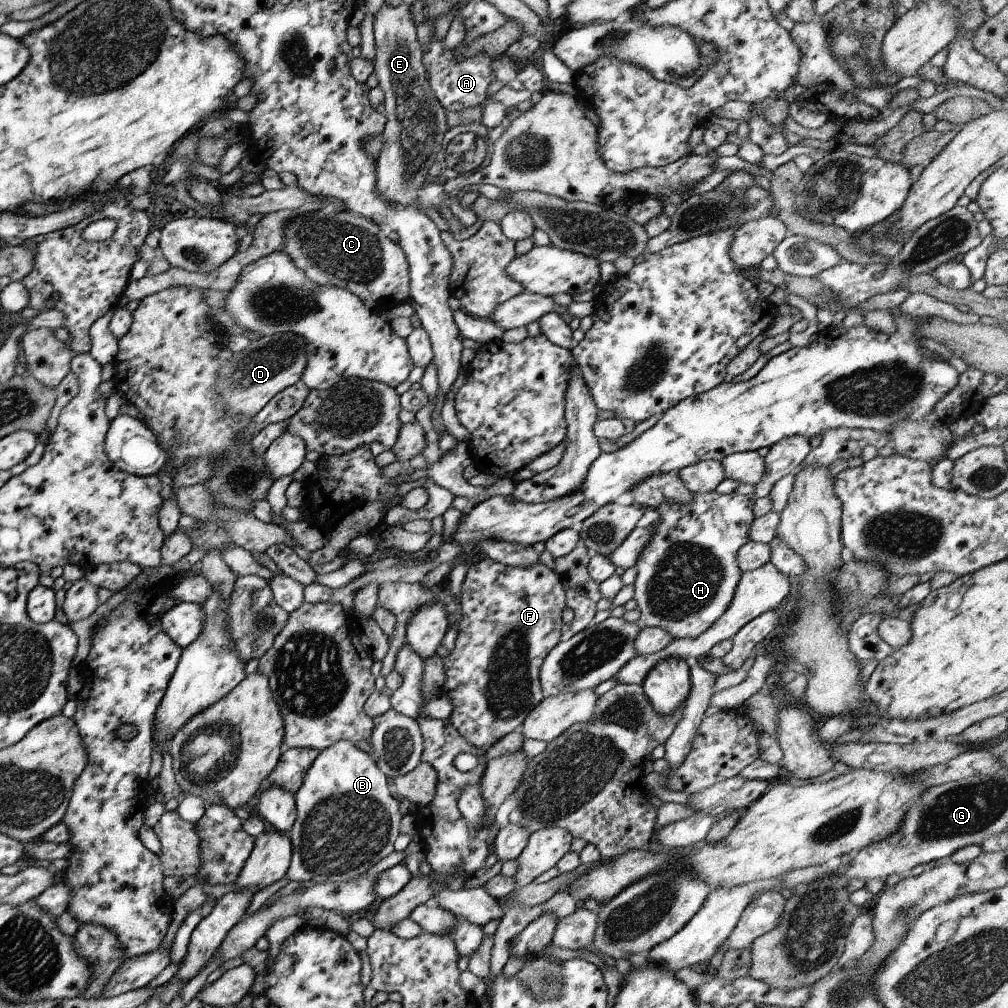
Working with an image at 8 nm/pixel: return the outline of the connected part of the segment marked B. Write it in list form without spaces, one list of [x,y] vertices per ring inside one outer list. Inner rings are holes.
[[[337,741],[324,748],[307,769],[301,786],[294,792],[296,817],[288,832],[292,855],[285,878],[313,885],[327,881],[348,881],[360,877],[381,858],[391,854],[394,851],[393,841],[400,833],[402,815],[389,781],[372,756],[357,749],[353,743]]]

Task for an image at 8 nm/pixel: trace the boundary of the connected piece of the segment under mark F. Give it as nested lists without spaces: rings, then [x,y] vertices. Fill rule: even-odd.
[[[485,557],[480,562],[471,564],[465,573],[461,583],[461,594],[459,598],[461,616],[456,622],[458,626],[457,636],[450,653],[442,658],[445,680],[441,688],[441,693],[450,700],[452,706],[450,715],[448,716],[451,726],[455,727],[455,730],[467,741],[467,744],[470,744],[473,748],[482,750],[484,755],[490,746],[493,746],[495,742],[503,738],[503,735],[518,730],[527,714],[544,698],[539,686],[538,668],[541,666],[544,656],[559,642],[559,636],[561,636],[559,633],[562,625],[561,612],[563,612],[563,608],[566,607],[566,596],[562,585],[558,575],[548,570],[541,563],[535,563],[527,568],[510,567],[496,563],[489,557]]]

